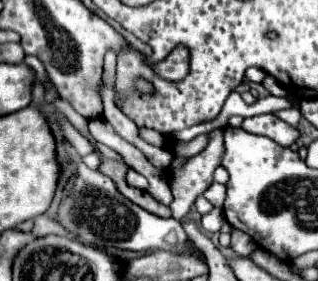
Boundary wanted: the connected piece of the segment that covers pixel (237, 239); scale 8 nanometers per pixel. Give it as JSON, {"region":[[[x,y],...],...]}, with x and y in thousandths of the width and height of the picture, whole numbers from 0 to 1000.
{"region":[[[730,822],[723,886],[730,886],[736,900],[748,900],[755,915],[786,915],[786,907],[811,886],[811,872],[805,872],[774,829],[761,829],[761,822]]]}

